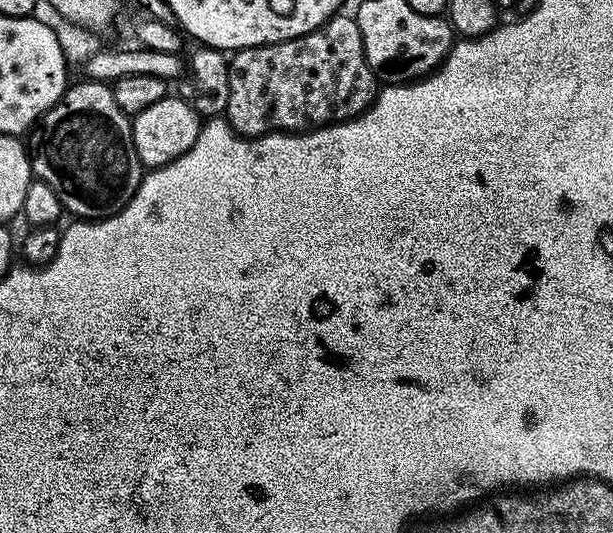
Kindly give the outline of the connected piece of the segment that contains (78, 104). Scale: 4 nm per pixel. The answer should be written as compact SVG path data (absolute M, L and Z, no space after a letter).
M89 78L83 84L71 83L66 93L42 115L28 140L33 179L52 186L63 209L79 221L103 220L114 216L136 194L144 175L144 165L136 154L131 117L116 106L114 89L109 83Z

